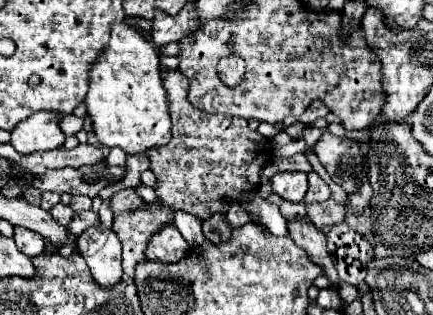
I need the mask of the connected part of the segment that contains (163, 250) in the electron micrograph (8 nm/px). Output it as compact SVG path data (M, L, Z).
M165 224L159 232L153 234L153 238L149 238L145 258L171 264L171 262L179 262L181 258L185 258L189 250L191 246L179 234L175 224Z

